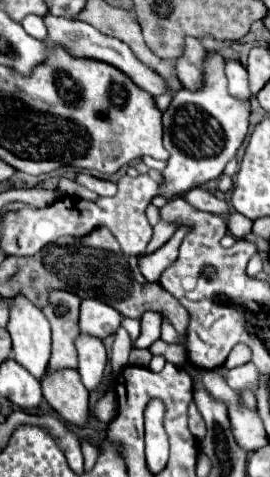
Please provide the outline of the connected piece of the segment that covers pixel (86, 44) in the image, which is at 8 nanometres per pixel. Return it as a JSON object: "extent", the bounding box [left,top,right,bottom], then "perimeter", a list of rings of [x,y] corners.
{"extent":[43,16,167,96],"perimeter":[[[45,16],[43,20],[45,20],[47,30],[49,30],[47,40],[51,44],[59,44],[61,48],[69,48],[69,52],[75,58],[93,58],[93,60],[109,62],[111,66],[117,66],[117,70],[123,70],[123,74],[127,74],[127,78],[131,78],[141,90],[149,92],[151,96],[159,96],[159,94],[167,92],[165,80],[161,76],[157,76],[153,70],[149,70],[147,66],[143,66],[141,62],[137,62],[131,48],[125,46],[121,40],[107,36],[107,34],[101,34],[99,30],[93,30],[93,26],[79,22],[79,20],[67,20],[67,18],[57,18],[57,16]]]}

